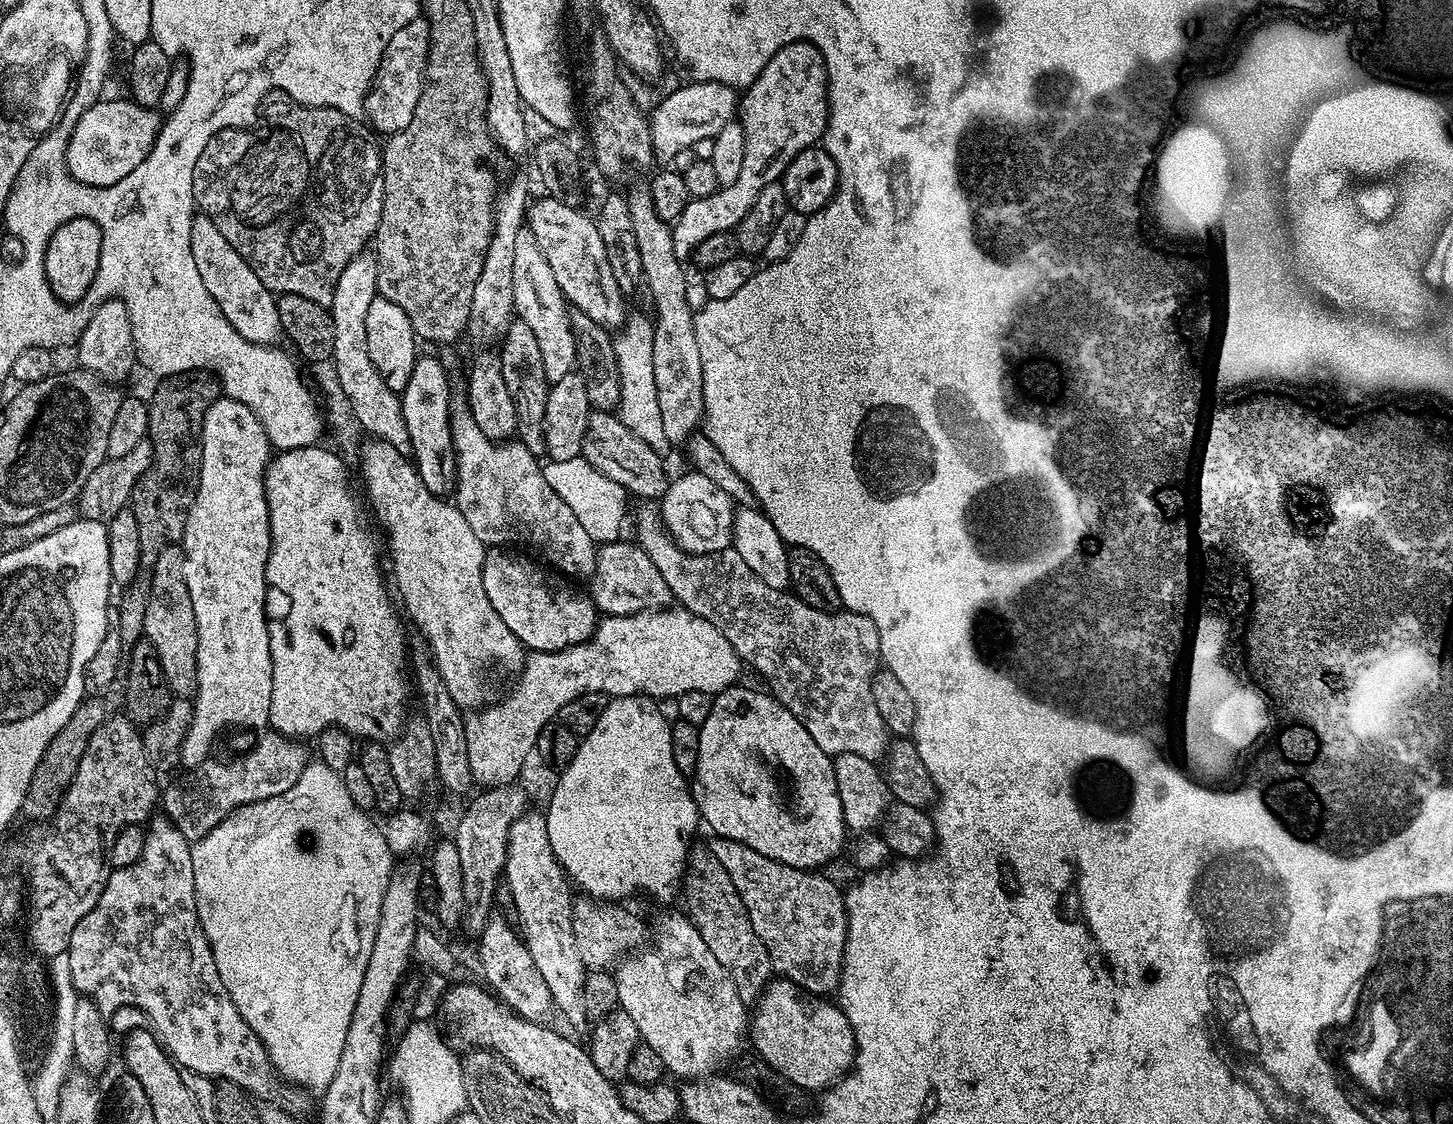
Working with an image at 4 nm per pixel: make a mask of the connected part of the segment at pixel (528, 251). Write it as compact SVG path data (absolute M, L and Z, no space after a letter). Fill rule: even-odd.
M527 226L518 230L518 239L514 241L514 312L522 322L526 322L526 326L530 326L534 339L538 341L538 350L542 353L542 370L546 372L549 385L566 378L566 374L570 374L577 367L576 336L572 333L570 308L558 286L558 281L550 271L545 255L538 248L538 242L534 240L534 234Z

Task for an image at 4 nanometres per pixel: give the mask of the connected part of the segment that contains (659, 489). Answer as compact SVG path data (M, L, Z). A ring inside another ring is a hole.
M593 411L589 415L582 455L595 472L620 484L633 497L641 496L644 502L659 501L669 486L670 475L664 469L664 456L638 438L611 412Z

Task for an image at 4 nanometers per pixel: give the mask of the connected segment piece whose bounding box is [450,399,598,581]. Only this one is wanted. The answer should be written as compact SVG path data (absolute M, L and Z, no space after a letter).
M453 399L450 411L452 414L452 449L456 455L454 503L462 514L462 518L466 518L470 530L478 534L478 538L485 546L519 546L524 550L533 548L541 557L536 556L545 565L555 569L557 573L568 578L577 576L578 579L587 581L596 569L597 541L592 540L589 534L586 534L585 527L578 522L570 506L547 485L538 457L522 443L497 442L486 438L486 434L478 430L478 422L474 422L467 403L463 399Z

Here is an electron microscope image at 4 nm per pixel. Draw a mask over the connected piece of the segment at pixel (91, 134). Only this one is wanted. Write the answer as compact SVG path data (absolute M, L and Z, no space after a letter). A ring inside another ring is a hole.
M131 98L125 100L97 100L78 122L68 143L68 173L75 180L90 186L105 188L122 182L131 174L156 145L162 116L156 108L144 108Z

